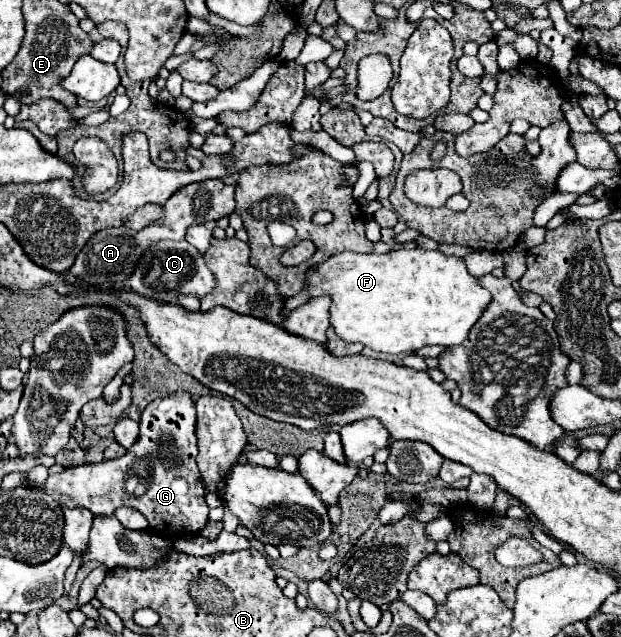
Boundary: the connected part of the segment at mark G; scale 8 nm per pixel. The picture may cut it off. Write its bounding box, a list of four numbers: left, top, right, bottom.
[43,391,207,537]

